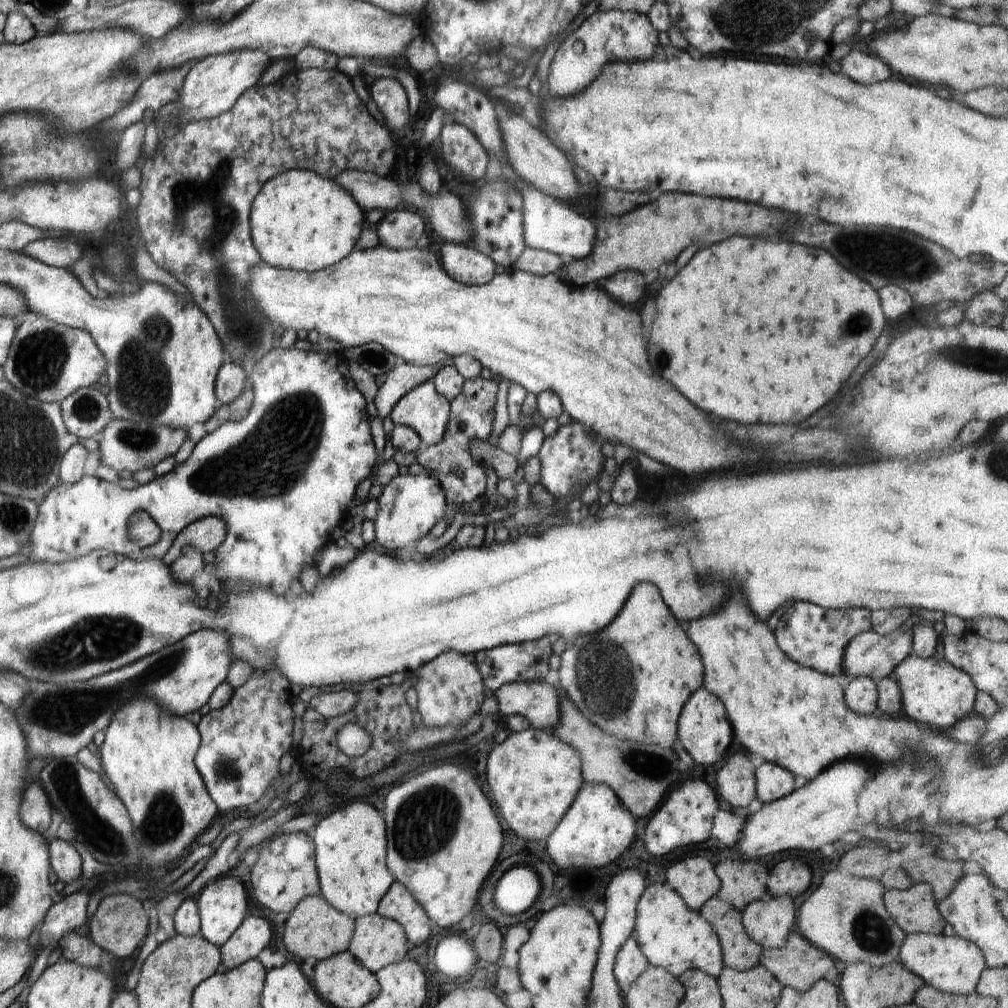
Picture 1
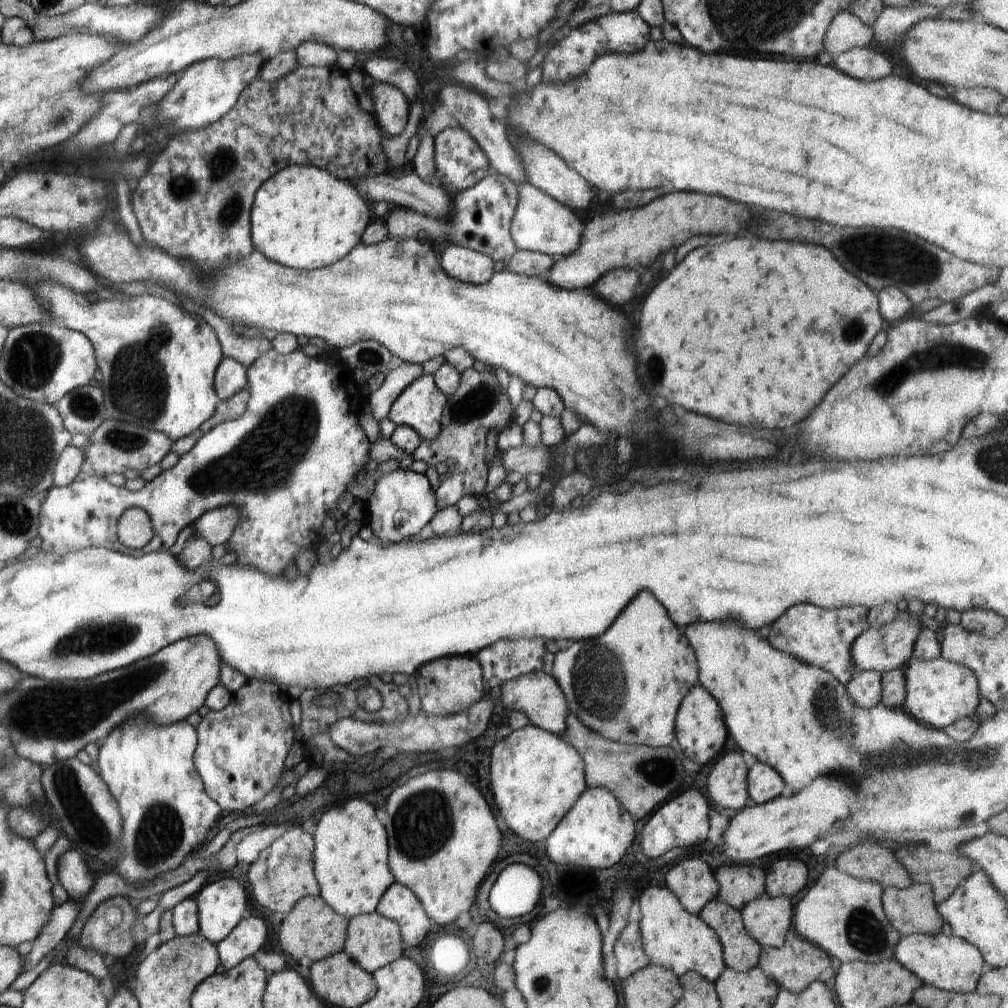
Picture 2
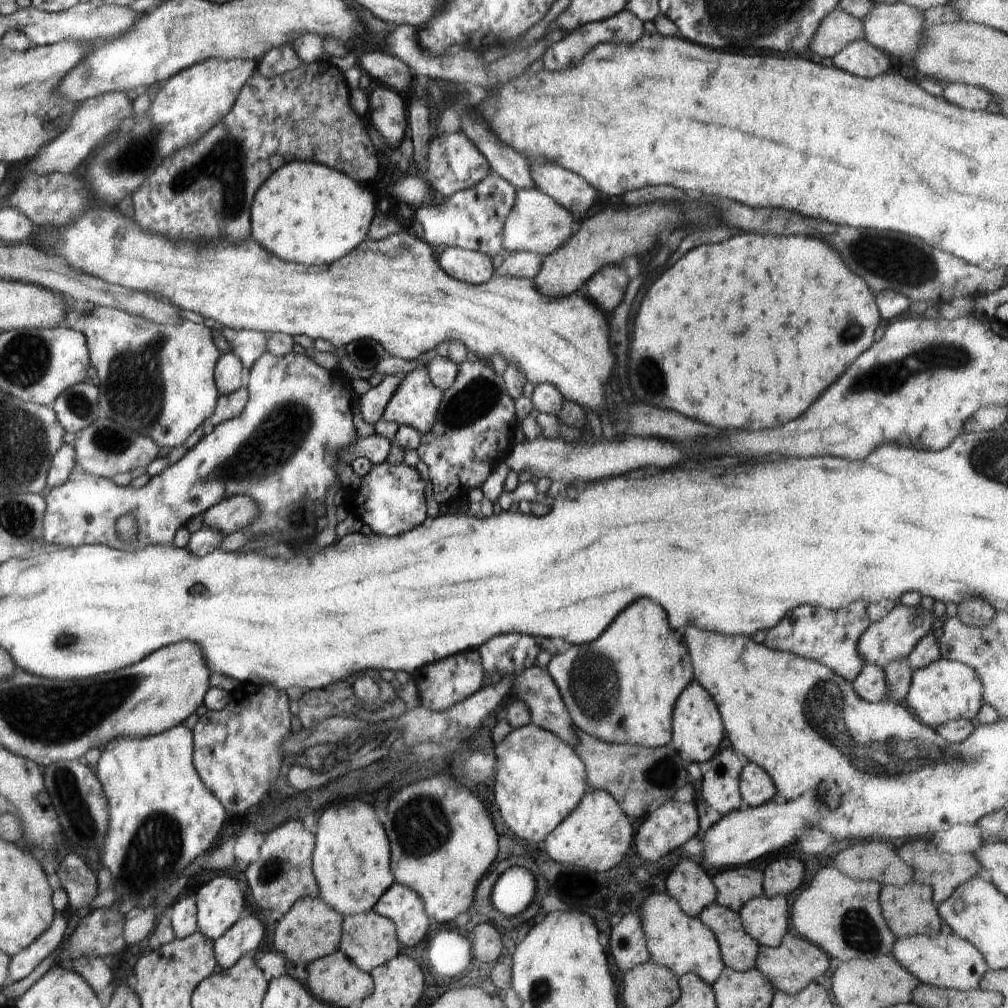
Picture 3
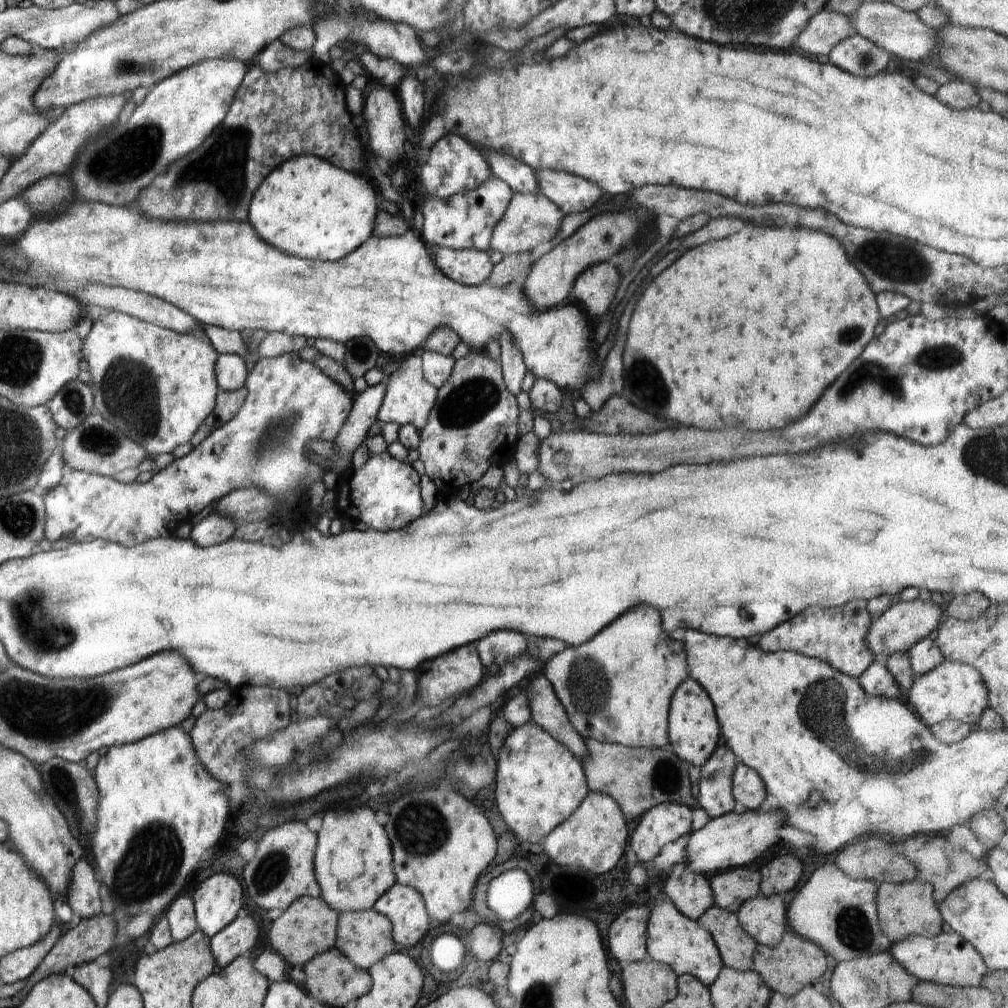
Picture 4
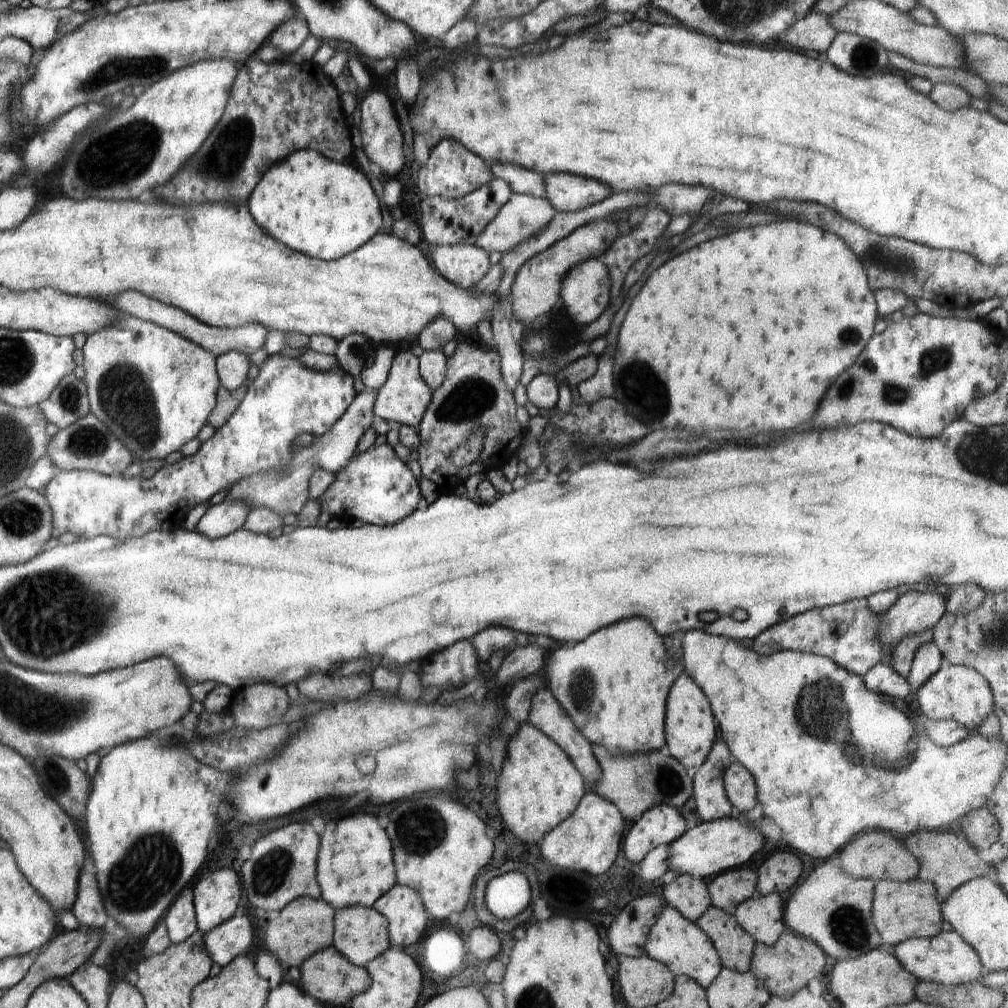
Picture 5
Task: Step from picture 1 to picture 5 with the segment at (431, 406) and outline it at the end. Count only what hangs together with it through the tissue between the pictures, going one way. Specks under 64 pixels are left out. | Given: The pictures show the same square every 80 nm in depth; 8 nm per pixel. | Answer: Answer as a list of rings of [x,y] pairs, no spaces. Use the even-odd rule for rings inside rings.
[[[414,346],[396,349],[394,362],[391,365],[388,378],[382,387],[376,391],[376,400],[372,412],[376,418],[388,423],[407,425],[416,432],[432,397],[433,391],[429,390],[426,382],[419,372],[419,350]]]

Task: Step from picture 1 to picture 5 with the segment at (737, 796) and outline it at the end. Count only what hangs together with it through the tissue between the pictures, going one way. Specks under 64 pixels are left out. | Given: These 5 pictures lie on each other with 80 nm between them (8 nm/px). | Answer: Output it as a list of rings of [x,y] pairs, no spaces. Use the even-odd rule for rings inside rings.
[[[718,734],[708,752],[708,757],[693,779],[693,797],[701,821],[714,822],[731,816],[732,806],[728,802],[722,782],[724,770],[731,762],[728,746]]]

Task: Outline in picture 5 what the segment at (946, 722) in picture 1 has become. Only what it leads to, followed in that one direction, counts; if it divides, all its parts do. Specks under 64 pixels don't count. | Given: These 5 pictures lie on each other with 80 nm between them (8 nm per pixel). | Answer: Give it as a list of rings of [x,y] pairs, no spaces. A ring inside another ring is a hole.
[[[943,662],[941,668],[932,674],[916,692],[920,713],[927,719],[943,719],[958,722],[969,732],[976,732],[982,722],[993,713],[994,700],[988,682],[972,668],[964,665],[950,665]]]

